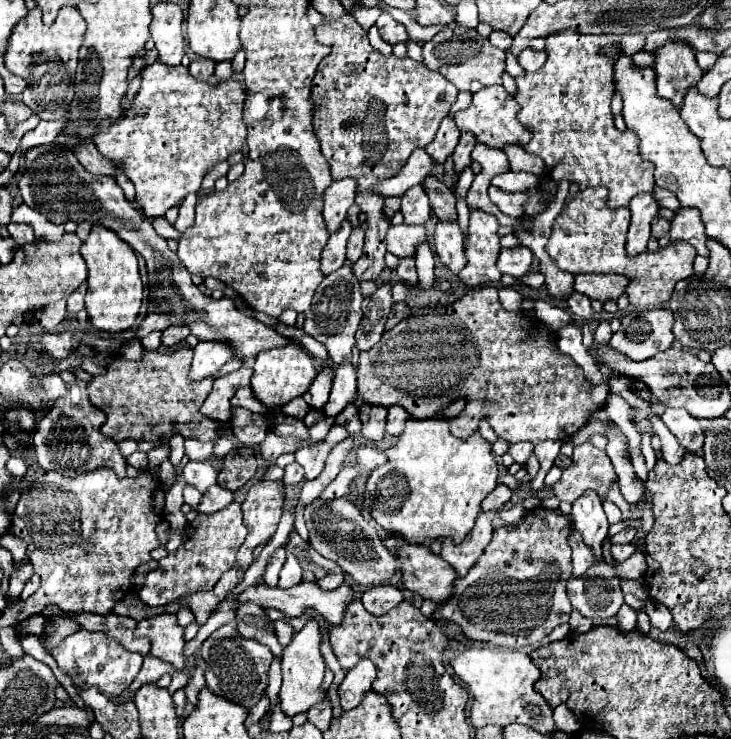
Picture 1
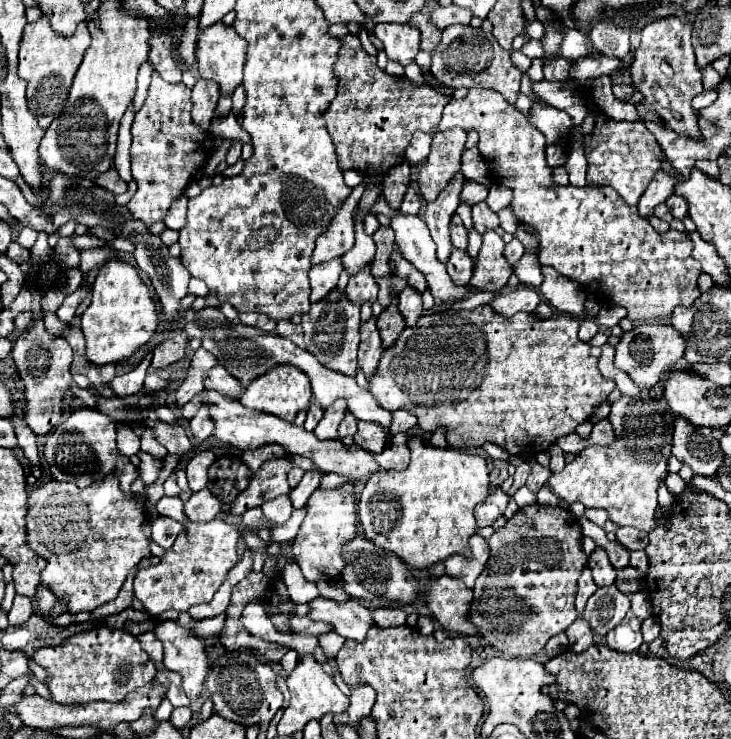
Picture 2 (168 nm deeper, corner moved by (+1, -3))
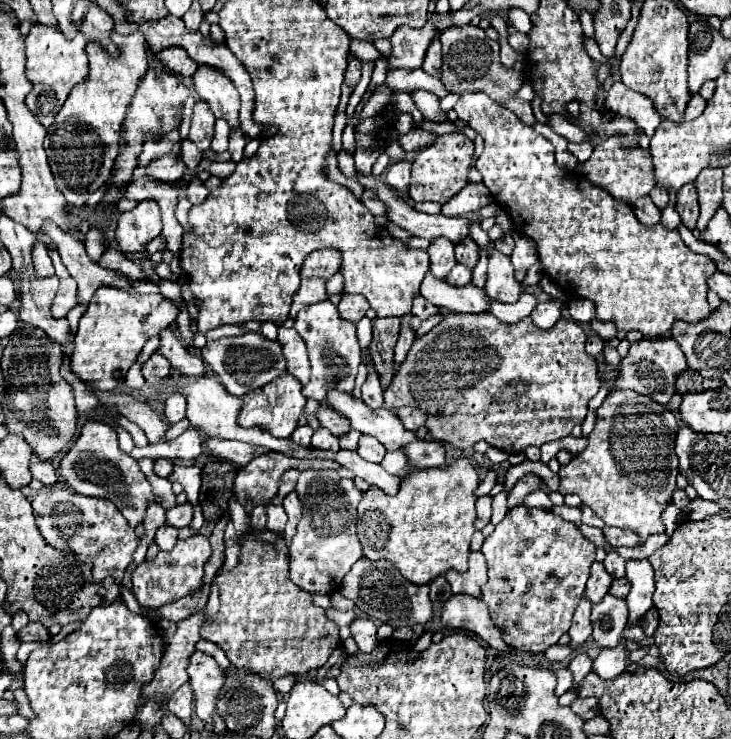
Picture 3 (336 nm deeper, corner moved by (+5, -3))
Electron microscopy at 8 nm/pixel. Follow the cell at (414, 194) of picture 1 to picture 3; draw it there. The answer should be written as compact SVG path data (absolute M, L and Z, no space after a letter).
M402 159L402 161L396 161L388 167L386 171L386 181L398 191L398 193L406 193L408 189L408 181L410 181L410 165L412 165L412 159Z

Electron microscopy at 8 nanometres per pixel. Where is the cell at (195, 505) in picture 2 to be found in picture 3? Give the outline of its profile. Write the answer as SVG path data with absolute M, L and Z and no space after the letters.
M186 503L186 505L176 505L172 509L166 511L166 525L172 525L176 529L180 527L188 527L188 523L192 521L192 505Z

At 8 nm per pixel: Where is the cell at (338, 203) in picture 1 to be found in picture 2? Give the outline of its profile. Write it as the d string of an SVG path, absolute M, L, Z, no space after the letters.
M362 182L350 189L350 195L346 197L346 203L342 203L342 209L330 219L330 225L326 231L318 237L316 249L312 253L312 263L324 263L334 257L344 255L354 245L354 209L364 193L365 183Z

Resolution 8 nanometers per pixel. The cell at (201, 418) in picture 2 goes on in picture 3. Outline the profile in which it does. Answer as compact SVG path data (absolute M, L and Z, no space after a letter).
M189 428L174 441L168 443L150 443L142 449L134 449L130 455L134 459L152 457L152 459L184 459L195 460L202 453L202 433L198 429Z

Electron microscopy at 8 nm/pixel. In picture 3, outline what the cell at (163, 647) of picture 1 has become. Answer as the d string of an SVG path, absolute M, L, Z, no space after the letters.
M196 651L190 659L188 675L196 697L196 715L206 723L214 723L216 703L224 689L224 671L214 657Z

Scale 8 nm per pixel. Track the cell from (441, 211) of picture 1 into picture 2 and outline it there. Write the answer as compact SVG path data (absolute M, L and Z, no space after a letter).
M454 215L452 221L450 221L450 235L452 235L454 247L466 249L466 227L462 225L462 219L458 215Z

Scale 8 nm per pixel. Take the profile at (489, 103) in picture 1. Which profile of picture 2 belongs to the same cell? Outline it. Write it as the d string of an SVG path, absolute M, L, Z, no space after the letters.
M470 89L464 99L450 99L450 103L444 107L440 125L432 133L446 131L452 127L460 127L464 131L478 131L480 153L484 159L488 159L488 167L492 169L490 177L500 179L494 183L510 187L514 191L514 199L510 205L518 221L524 225L532 225L540 233L542 253L538 259L542 265L554 267L560 275L574 279L580 285L596 281L598 291L610 297L610 301L614 301L616 305L626 307L628 319L638 323L670 317L676 305L692 305L696 297L700 297L696 279L702 273L702 265L698 265L698 261L690 255L692 241L688 239L688 235L672 229L662 235L656 233L652 225L638 215L638 209L626 205L622 197L610 187L556 187L552 183L552 167L548 167L546 163L546 143L542 133L538 133L538 129L534 129L526 121L526 117L500 93L494 93L494 89Z

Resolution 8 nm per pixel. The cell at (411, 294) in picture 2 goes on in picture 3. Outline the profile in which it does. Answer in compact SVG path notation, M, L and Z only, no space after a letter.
M404 315L402 317L402 331L400 331L400 339L396 343L396 353L394 353L394 367L398 369L398 365L402 365L402 361L406 361L406 353L412 347L414 341L414 331L408 327L410 325L410 317L412 315Z

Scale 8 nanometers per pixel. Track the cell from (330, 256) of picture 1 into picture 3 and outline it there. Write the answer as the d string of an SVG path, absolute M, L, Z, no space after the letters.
M318 277L302 279L300 289L296 291L294 301L292 301L292 307L290 307L290 317L292 317L292 319L298 315L300 309L304 309L304 307L308 307L308 305L312 305L312 303L318 303L318 301L326 299L324 283L326 283L326 281L322 281L322 279L318 279Z

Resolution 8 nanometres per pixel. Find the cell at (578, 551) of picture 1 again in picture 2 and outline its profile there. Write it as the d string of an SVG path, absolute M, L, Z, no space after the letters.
M586 566L582 569L582 575L578 579L578 593L576 593L576 609L578 609L578 615L582 613L586 601L595 593L596 589L598 589L598 586L594 583L591 569Z

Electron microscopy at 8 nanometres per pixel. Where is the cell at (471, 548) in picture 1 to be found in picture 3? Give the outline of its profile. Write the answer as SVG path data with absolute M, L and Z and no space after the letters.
M472 551L470 553L470 569L466 573L448 571L444 577L448 579L454 595L480 597L482 595L482 585L488 581L484 555L480 551Z

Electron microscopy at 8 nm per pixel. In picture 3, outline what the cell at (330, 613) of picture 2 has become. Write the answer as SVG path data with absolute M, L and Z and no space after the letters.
M358 617L358 619L352 621L350 629L352 629L352 637L356 639L358 649L360 649L362 653L370 653L370 651L374 651L374 647L378 645L378 639L376 639L376 631L378 631L378 627L376 627L376 623L374 623L372 619Z

